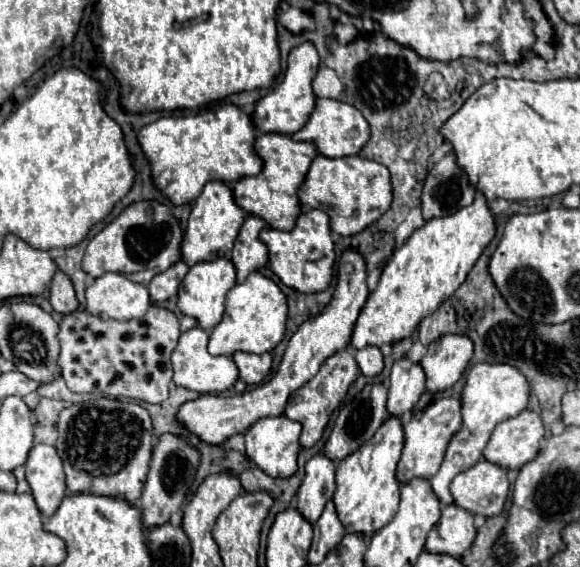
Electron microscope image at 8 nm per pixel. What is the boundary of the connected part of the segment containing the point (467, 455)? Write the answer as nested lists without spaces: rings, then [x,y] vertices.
[[[475,364],[475,366],[471,366],[471,370],[467,374],[465,388],[461,392],[463,426],[449,440],[443,464],[441,464],[439,472],[429,480],[437,500],[441,504],[451,504],[453,502],[451,492],[449,492],[451,480],[457,474],[461,474],[461,472],[469,470],[471,466],[475,466],[483,458],[483,448],[485,448],[493,428],[499,422],[521,414],[527,408],[527,400],[529,400],[529,384],[527,384],[525,376],[517,368],[513,368],[509,364]]]

